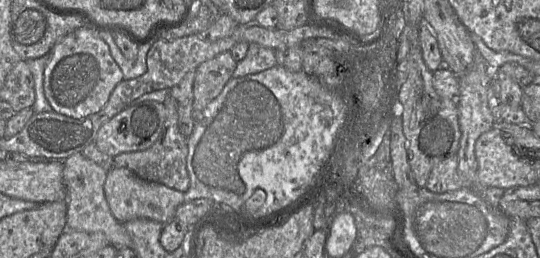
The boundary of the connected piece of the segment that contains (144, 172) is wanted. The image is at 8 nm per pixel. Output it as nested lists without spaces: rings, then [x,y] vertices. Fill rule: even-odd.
[[[168,96],[164,106],[166,108],[166,119],[161,134],[155,143],[143,151],[126,152],[115,156],[113,167],[126,168],[143,180],[163,184],[185,193],[190,186],[190,178],[186,168],[187,138],[180,133],[178,128],[178,112],[175,100]]]

